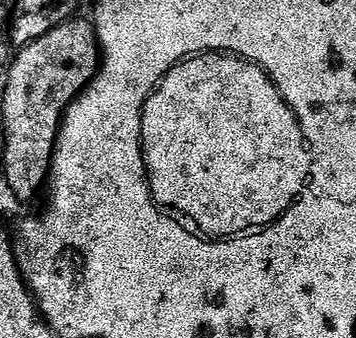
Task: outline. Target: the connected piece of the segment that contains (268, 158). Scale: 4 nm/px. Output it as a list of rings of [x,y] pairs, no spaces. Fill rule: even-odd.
[[[199,53],[186,58],[185,61],[173,65],[163,75],[158,86],[154,88],[142,112],[142,158],[146,164],[146,179],[150,183],[150,196],[154,198],[159,209],[171,214],[175,221],[184,227],[193,237],[201,237],[208,241],[228,241],[231,237],[244,237],[247,233],[265,229],[290,204],[304,192],[310,180],[316,161],[312,156],[306,136],[296,119],[294,112],[288,107],[280,95],[280,91],[272,83],[270,76],[253,61],[245,61],[229,53]]]

